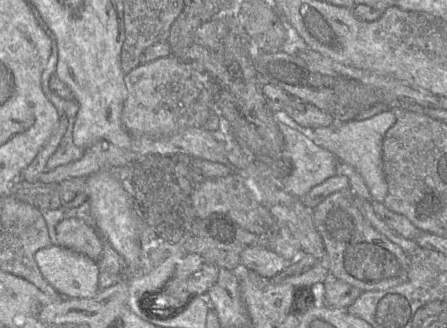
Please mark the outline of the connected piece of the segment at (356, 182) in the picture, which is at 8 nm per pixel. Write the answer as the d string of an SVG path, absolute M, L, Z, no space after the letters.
M278 121L277 125L284 136L284 156L292 161L292 171L282 178L283 189L300 198L307 194L313 187L323 183L335 175L344 175L349 179L350 189L354 196L360 196L369 202L375 201L358 171L351 165L338 161L327 149L316 144L300 131Z

